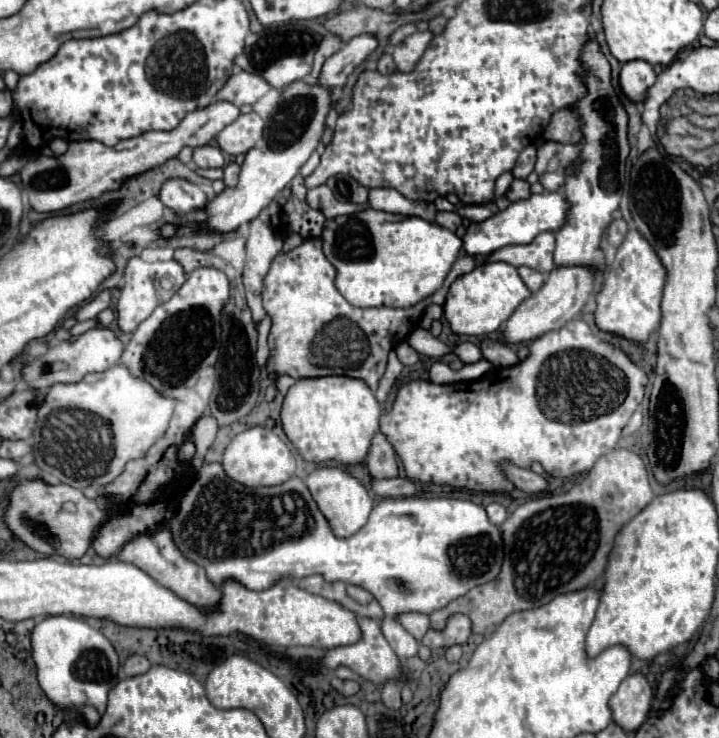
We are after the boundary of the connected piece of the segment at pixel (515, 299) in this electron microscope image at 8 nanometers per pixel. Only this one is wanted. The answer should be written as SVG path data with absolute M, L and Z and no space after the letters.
M503 261L481 263L471 273L465 273L451 283L447 299L443 303L443 315L449 321L453 333L483 337L495 333L529 295L531 291L525 287L513 265Z

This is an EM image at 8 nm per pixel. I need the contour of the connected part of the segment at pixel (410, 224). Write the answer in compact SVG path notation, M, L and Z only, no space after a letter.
M375 209L353 213L353 217L327 219L321 239L323 253L337 271L335 287L355 307L411 307L419 303L443 285L443 279L447 277L461 251L461 239L453 231L443 229L437 223L429 223L421 217L393 215Z

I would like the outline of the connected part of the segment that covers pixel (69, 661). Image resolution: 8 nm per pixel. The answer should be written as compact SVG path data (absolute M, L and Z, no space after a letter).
M49 615L39 621L31 631L31 657L37 665L37 681L45 695L59 707L77 707L81 717L87 721L99 721L99 713L107 707L107 689L115 685L119 659L113 645L105 639L103 633L87 625L81 617L75 615Z

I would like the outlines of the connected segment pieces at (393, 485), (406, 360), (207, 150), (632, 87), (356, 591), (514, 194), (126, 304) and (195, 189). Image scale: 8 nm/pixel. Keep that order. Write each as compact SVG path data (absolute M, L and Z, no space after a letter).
M395 477L395 479L385 479L385 481L377 481L377 479L371 479L371 489L375 495L379 497L411 497L417 493L417 485L409 479L401 479L401 477Z
M405 341L405 343L401 343L397 349L395 349L395 353L397 353L397 357L399 357L399 361L403 363L403 365L415 365L417 361L419 361L419 353Z
M203 145L197 147L193 151L193 163L197 167L223 167L225 159L223 159L223 151L215 145Z
M629 61L621 67L621 89L631 101L641 101L647 95L647 89L655 83L657 75L653 71L653 65L647 61Z
M347 585L347 593L349 593L355 601L359 601L361 605L367 605L367 603L371 603L371 601L373 601L371 593L367 593L367 589L357 587L357 585Z
M515 179L515 181L511 183L509 191L507 191L507 199L509 199L509 201L519 201L519 199L527 199L527 197L531 195L529 187L531 187L531 185L529 185L527 181L523 181L523 179Z
M131 257L127 261L125 267L125 275L123 275L123 287L121 287L121 297L117 301L117 323L119 329L123 333L133 333L139 323L143 323L155 307L159 307L161 303L169 301L177 289L183 285L185 281L185 271L181 269L181 265L177 261L155 261L155 263L147 263L139 257Z
M169 179L163 183L159 199L165 207L189 213L201 209L207 203L207 195L201 191L199 185L187 179Z

